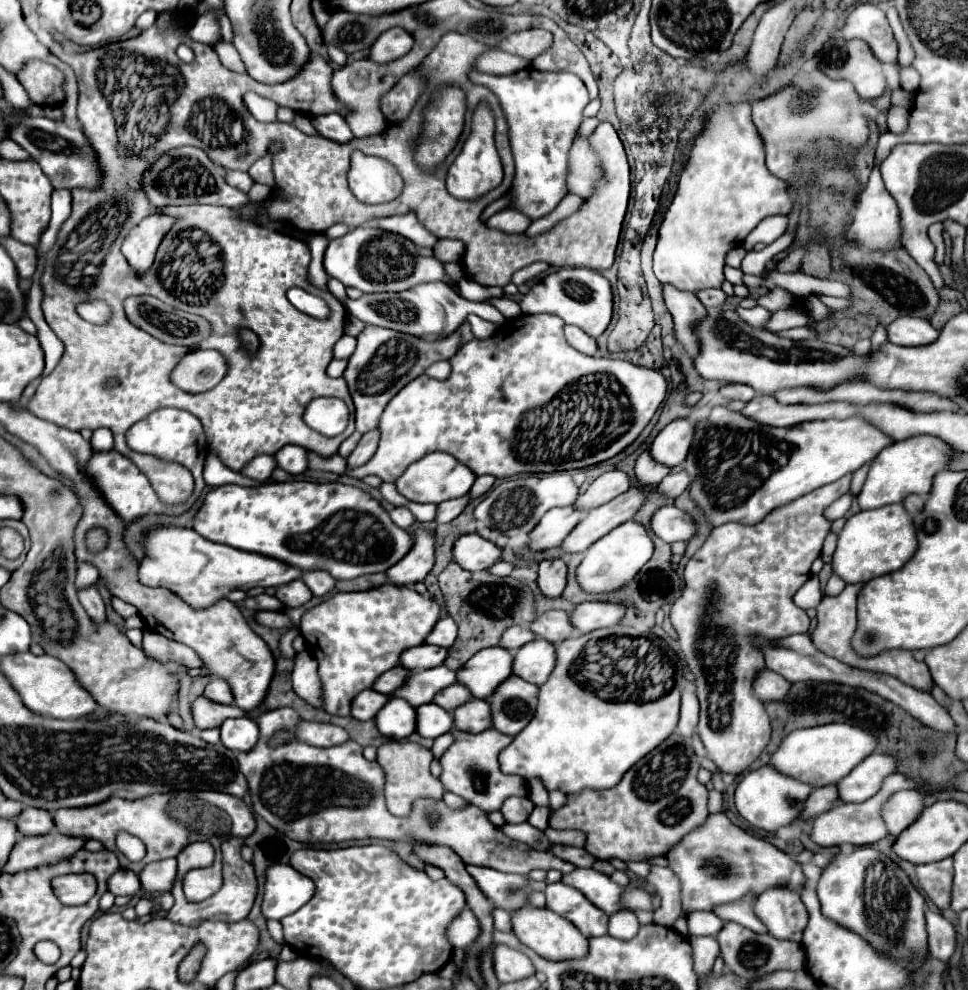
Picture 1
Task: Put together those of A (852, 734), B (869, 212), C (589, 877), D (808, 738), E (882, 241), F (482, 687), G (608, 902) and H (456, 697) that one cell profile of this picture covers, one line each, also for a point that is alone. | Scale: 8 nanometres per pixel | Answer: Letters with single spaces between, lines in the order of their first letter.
A D
B E
C G
F
H

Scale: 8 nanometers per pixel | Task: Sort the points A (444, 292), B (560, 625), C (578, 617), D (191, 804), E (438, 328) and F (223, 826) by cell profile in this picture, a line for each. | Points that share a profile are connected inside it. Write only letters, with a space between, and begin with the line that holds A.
A E
B
C
D F

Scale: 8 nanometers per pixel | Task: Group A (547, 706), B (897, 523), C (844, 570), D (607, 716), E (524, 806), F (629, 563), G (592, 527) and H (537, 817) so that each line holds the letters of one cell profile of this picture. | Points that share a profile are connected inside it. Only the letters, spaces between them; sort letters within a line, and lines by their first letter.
A D
B C
E
F
G
H

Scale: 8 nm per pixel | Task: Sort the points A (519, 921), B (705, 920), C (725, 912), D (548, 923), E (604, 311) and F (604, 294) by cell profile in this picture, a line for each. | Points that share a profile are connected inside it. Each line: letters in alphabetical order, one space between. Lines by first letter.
A D
B
C
E F

